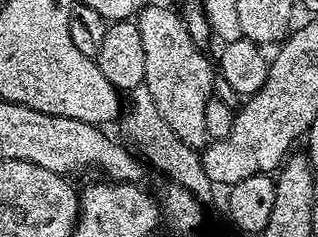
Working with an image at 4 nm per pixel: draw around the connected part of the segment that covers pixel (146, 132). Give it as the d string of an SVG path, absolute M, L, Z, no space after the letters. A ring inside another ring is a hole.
M148 86L138 87L131 98L133 104L136 105L136 126L129 128L129 140L127 139L127 141L139 151L145 163L150 162L164 175L170 176L169 181L171 183L186 188L200 201L207 201L207 198L212 194L212 190L214 191L214 183L210 181L202 166L201 153L195 147L178 139L178 134L163 119L157 104L154 103L154 96L150 96Z

